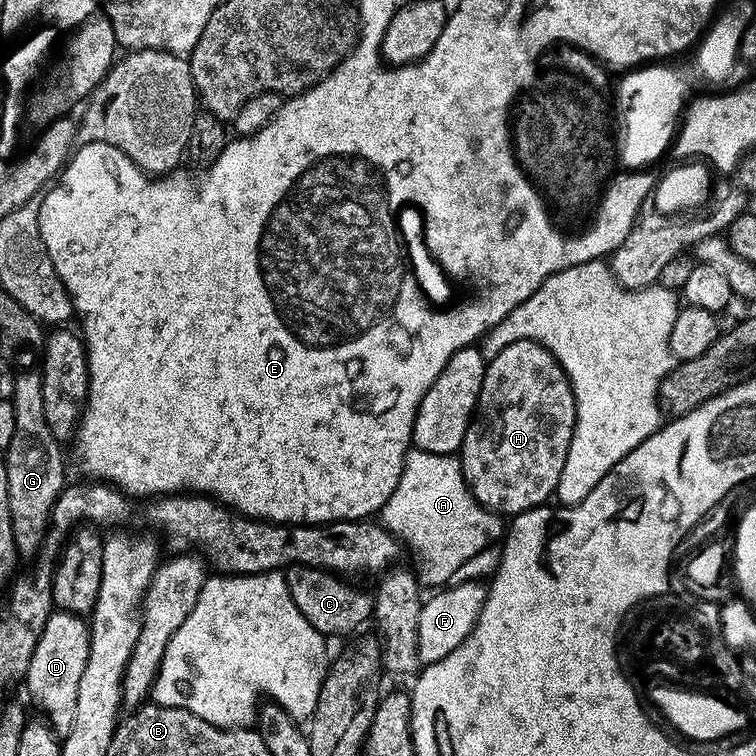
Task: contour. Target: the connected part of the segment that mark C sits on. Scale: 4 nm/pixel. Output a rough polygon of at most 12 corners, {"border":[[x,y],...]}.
{"border":[[292,565],[294,604],[326,638],[373,617],[375,597],[335,573]]}

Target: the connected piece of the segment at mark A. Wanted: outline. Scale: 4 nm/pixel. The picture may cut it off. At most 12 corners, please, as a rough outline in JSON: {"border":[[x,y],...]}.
{"border":[[417,448],[380,511],[416,552],[421,587],[447,585],[506,532],[457,455]]}

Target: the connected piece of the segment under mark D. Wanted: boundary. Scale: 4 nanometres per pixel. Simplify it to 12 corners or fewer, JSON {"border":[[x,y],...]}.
{"border":[[53,610],[36,637],[28,696],[57,734],[73,725],[89,625]]}

